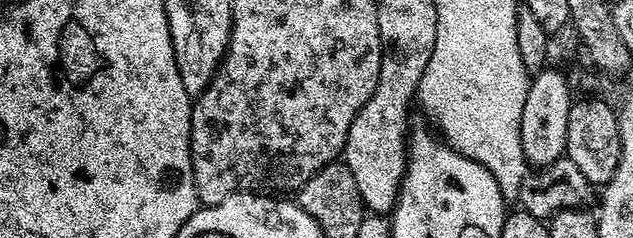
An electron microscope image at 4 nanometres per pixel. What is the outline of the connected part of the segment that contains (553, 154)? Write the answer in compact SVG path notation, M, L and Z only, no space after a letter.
M547 67L540 73L533 74L529 82L524 111L520 118L520 143L530 167L541 167L556 163L566 151L568 135L568 115L572 104L572 86L565 72L554 67Z

